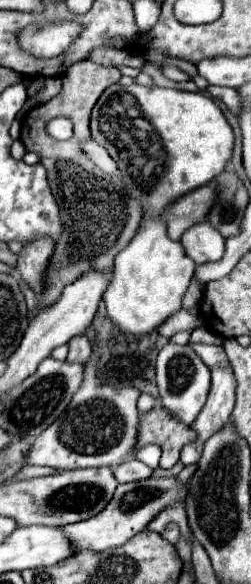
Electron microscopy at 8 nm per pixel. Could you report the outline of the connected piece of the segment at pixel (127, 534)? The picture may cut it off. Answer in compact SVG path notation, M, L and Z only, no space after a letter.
M148 477L142 481L134 481L134 483L124 483L124 485L118 485L114 499L108 503L108 507L102 513L94 515L92 519L86 519L86 521L66 525L64 531L72 539L76 553L84 551L84 549L104 551L108 547L118 547L118 545L130 541L136 533L144 531L148 527L148 523L162 509L174 505L176 501L184 501L186 491L188 491L188 483L178 483L176 477L158 477L158 479Z

